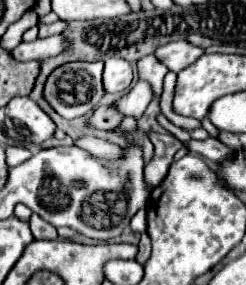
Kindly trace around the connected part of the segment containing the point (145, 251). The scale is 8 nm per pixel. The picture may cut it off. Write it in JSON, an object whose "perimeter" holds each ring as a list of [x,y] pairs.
{"perimeter":[[[147,232],[141,234],[140,242],[138,244],[138,253],[136,256],[136,260],[144,265],[146,261],[150,258],[151,255],[151,239]]]}

